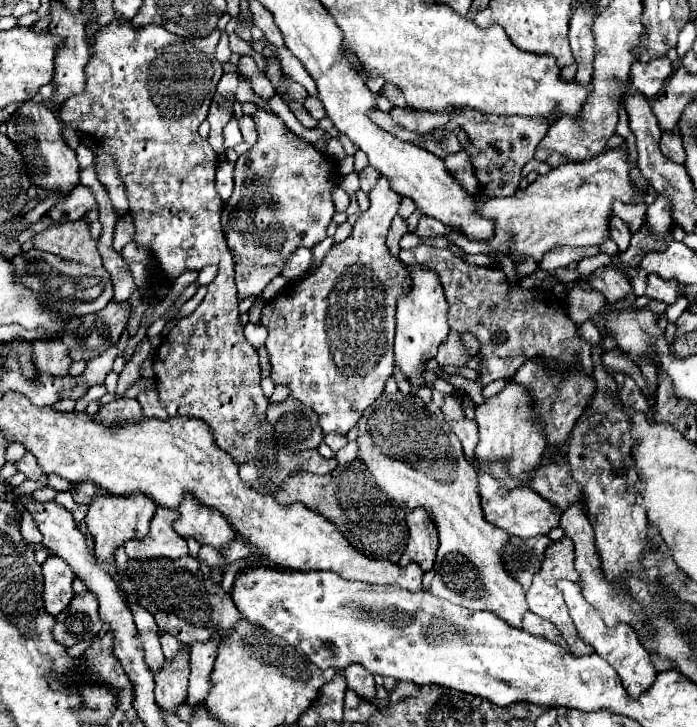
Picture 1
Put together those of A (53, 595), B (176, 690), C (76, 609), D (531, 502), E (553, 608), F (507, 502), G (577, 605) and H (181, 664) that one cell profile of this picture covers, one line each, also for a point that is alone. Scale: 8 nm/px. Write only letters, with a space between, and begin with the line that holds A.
A
B H
C
D F
E
G

